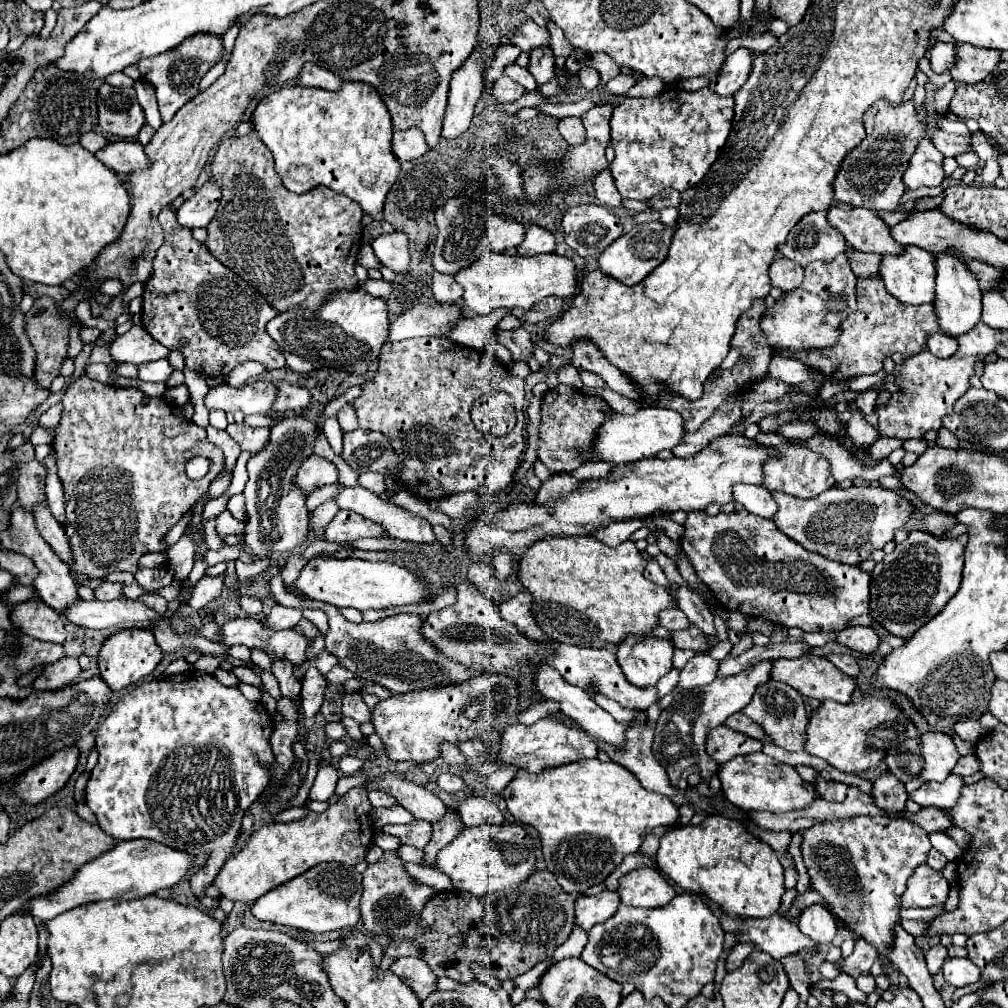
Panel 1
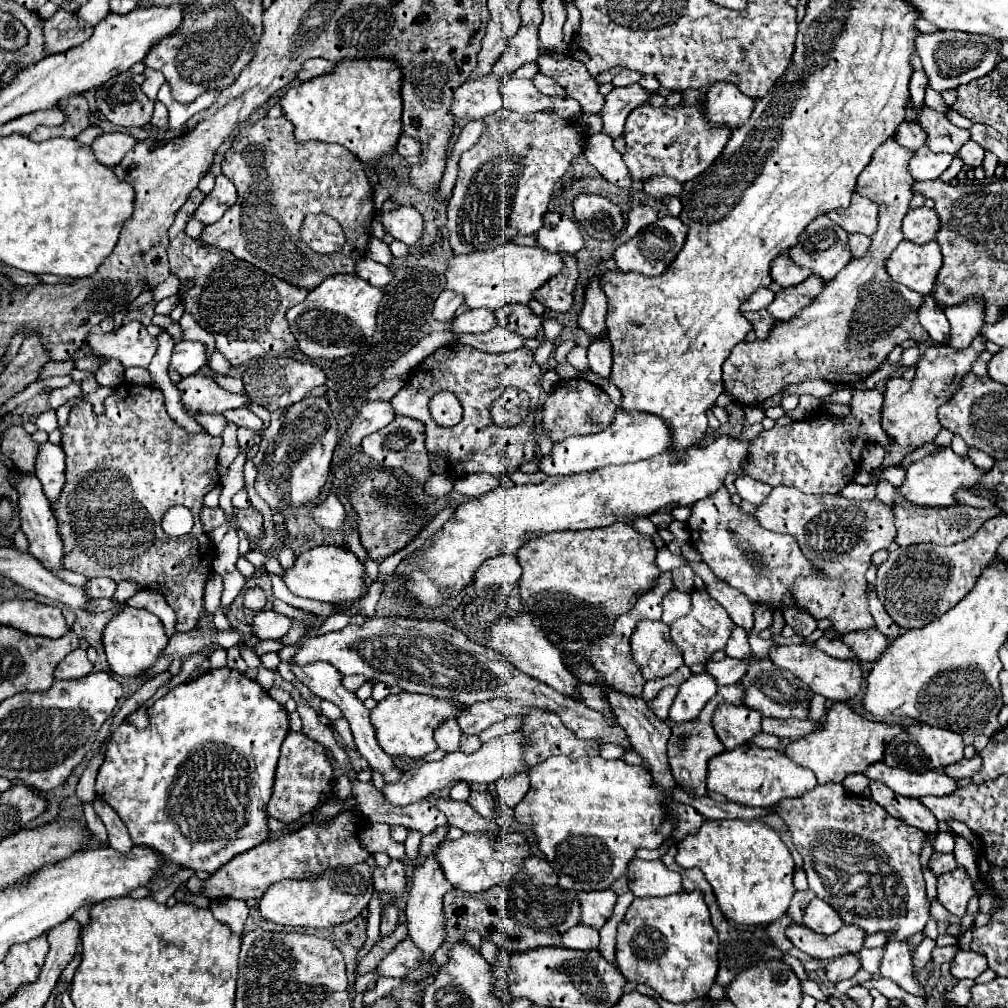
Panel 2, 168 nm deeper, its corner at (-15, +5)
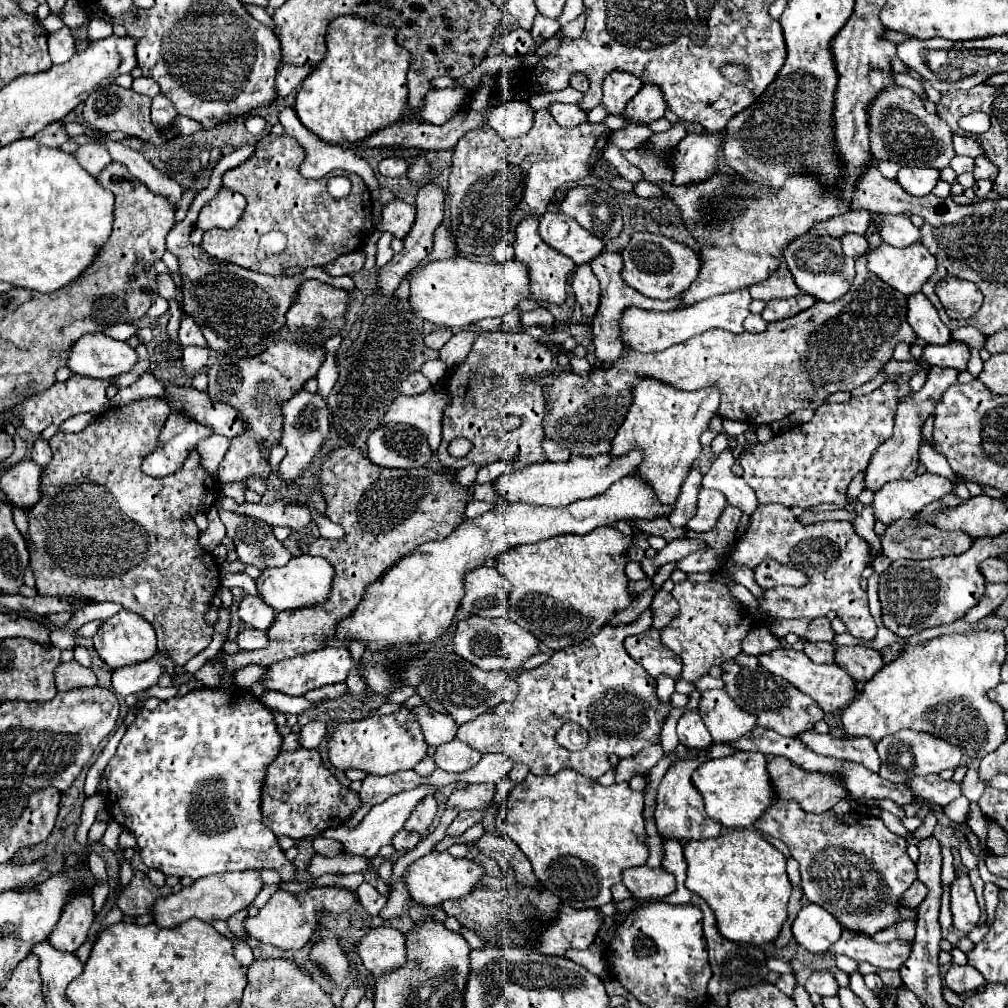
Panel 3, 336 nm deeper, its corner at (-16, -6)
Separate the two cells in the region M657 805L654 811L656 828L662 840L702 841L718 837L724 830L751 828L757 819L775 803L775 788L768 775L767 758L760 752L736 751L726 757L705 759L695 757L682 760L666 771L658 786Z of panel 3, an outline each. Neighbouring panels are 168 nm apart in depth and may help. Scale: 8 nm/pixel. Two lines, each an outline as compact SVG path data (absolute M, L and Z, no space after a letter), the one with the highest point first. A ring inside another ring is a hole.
M736 751L736 753L726 755L726 757L706 759L693 771L691 778L692 785L701 793L705 814L723 825L724 830L751 828L755 821L764 814L764 811L767 811L767 808L777 800L775 788L773 788L768 775L767 758L760 752Z
M695 757L692 760L682 760L666 771L664 778L658 786L657 805L654 811L656 828L662 840L676 841L702 841L712 839L723 833L723 825L710 819L704 811L704 803L694 785L692 773L704 763L705 758Z

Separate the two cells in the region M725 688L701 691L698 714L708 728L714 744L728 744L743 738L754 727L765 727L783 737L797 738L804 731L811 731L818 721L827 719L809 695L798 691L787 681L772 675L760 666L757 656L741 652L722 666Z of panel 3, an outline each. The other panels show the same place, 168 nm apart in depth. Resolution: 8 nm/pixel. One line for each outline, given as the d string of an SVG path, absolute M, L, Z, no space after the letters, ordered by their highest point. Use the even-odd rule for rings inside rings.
M741 652L734 659L729 659L722 666L725 691L734 699L736 705L748 713L756 715L756 724L775 731L783 737L797 738L804 731L811 731L818 721L827 719L825 712L818 707L809 695L798 691L787 681L772 675L760 666L757 656Z
M725 688L701 691L701 694L697 711L714 744L735 742L757 727L756 715L736 705Z

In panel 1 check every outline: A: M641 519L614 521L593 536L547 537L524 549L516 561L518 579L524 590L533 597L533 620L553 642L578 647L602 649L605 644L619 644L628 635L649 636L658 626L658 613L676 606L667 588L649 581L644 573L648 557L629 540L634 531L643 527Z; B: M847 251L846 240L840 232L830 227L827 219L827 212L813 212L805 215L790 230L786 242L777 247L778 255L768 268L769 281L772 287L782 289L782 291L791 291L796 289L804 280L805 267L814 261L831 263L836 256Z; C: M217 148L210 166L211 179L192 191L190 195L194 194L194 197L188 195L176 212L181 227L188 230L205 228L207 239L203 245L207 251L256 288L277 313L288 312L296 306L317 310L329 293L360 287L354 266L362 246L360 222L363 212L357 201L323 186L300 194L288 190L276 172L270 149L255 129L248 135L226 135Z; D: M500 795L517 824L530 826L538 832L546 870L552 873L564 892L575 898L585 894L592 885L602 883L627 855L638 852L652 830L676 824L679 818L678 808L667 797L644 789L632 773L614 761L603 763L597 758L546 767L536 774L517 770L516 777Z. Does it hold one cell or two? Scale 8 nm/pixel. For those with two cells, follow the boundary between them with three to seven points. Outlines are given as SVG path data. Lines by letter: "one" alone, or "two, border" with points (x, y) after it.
A: two, border (593, 536), (595, 535), (608, 545), (617, 545), (624, 540), (628, 540)
B: two, border (778, 255), (783, 255), (804, 268)
C: two, border (212, 177), (220, 190), (221, 197), (213, 217), (205, 228)
D: one

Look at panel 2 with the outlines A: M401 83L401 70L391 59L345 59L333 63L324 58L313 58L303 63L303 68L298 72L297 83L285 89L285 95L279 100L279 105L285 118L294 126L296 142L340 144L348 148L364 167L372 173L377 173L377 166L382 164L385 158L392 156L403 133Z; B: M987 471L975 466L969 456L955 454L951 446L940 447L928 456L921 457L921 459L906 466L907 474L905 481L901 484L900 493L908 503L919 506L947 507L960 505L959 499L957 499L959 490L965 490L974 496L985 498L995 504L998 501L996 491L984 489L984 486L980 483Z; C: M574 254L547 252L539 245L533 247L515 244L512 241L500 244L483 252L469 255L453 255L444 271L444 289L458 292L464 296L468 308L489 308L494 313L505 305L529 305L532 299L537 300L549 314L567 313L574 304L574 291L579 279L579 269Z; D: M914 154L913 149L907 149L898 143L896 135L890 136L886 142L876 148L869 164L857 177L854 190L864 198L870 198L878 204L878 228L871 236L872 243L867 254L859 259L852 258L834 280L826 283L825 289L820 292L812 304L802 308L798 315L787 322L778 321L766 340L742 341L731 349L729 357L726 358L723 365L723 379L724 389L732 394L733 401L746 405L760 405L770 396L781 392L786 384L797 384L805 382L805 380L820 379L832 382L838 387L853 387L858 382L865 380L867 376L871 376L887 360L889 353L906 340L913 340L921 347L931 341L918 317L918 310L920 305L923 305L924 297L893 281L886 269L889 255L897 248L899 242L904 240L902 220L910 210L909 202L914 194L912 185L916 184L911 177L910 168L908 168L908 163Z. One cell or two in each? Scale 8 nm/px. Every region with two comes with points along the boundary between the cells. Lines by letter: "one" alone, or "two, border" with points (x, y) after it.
A: two, border (336, 63), (333, 71), (304, 82), (297, 82)
B: one
C: two, border (560, 254), (564, 263), (562, 269), (543, 283), (531, 295), (532, 298)
D: one

